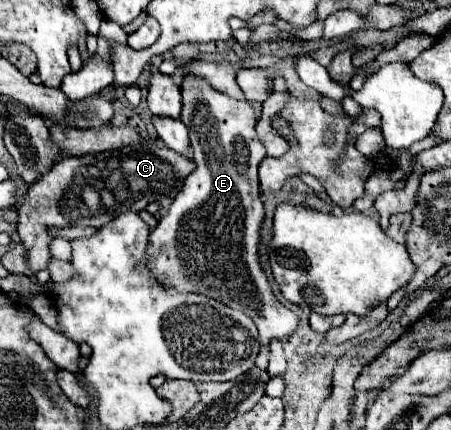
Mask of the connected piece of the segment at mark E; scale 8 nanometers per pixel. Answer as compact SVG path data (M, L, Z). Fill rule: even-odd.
M193 72L183 76L181 96L181 122L189 130L197 168L149 236L153 272L165 286L197 292L245 312L259 330L261 348L273 340L283 342L297 330L299 318L275 298L259 260L265 210L259 198L257 166L265 158L265 148L255 134L253 108L213 90Z

